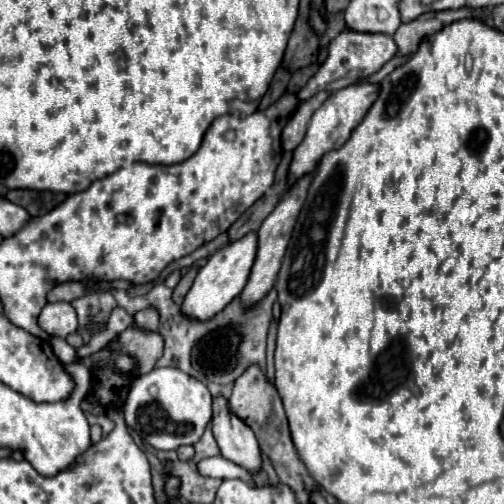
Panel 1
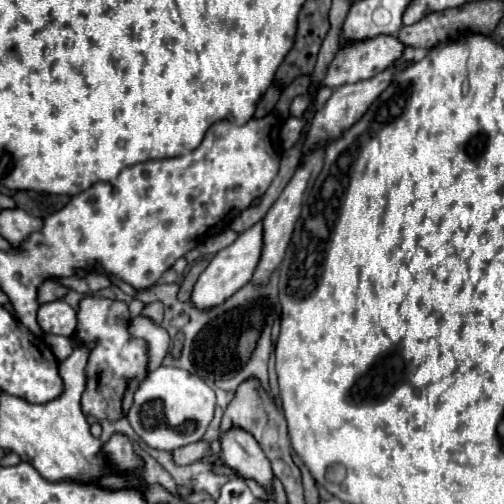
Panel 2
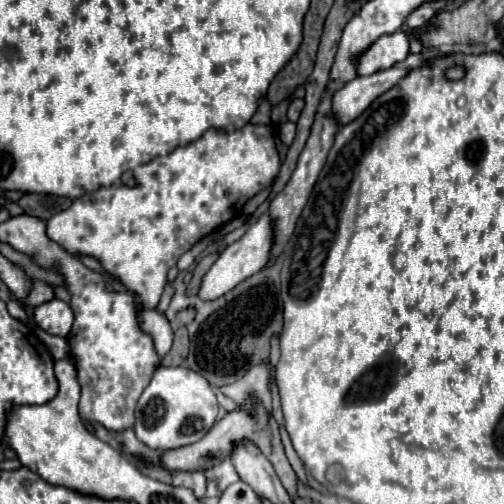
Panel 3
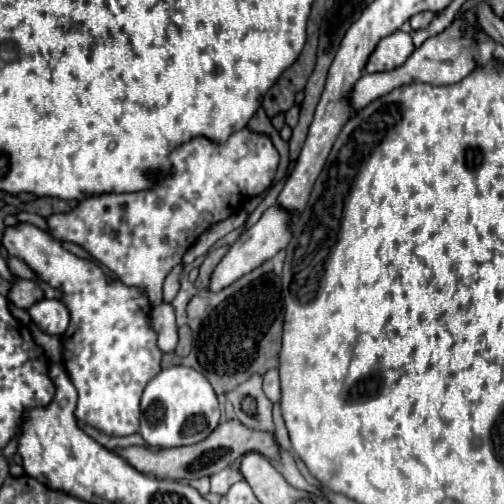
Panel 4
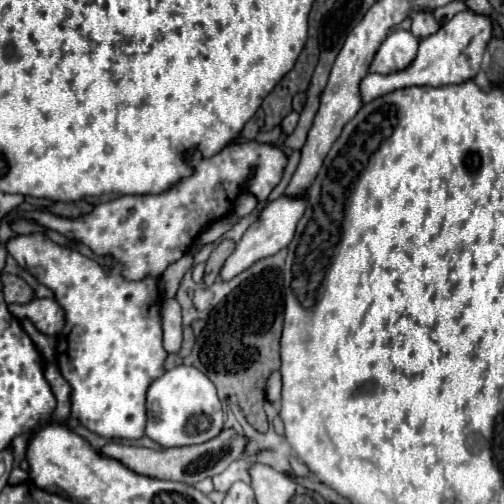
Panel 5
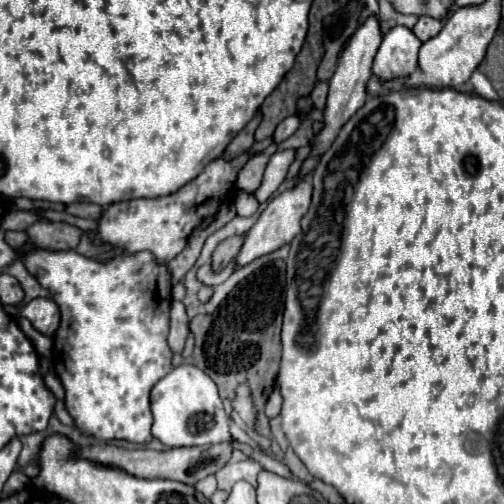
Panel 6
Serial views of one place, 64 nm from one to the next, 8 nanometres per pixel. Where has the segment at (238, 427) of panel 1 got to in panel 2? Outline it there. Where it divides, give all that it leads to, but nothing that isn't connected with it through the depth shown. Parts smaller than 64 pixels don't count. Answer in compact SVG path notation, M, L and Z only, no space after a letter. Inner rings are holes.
M228 430L222 440L222 458L244 480L256 480L264 490L274 490L270 462L258 442L244 430Z

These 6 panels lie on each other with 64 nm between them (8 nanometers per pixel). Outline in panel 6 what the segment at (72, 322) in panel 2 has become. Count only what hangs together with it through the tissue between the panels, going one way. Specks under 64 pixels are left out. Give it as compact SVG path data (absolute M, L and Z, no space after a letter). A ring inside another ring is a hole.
M34 298L24 308L20 308L18 314L28 318L32 326L46 336L52 336L60 326L60 310L50 298Z

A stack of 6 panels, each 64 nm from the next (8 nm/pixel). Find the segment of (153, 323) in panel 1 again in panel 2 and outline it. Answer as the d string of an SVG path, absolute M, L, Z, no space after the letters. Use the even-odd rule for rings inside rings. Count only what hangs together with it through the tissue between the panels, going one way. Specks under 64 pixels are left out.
M152 302L152 304L148 304L148 306L144 308L142 314L148 316L148 318L152 318L154 322L162 322L162 316L164 316L164 304L160 304L160 302Z

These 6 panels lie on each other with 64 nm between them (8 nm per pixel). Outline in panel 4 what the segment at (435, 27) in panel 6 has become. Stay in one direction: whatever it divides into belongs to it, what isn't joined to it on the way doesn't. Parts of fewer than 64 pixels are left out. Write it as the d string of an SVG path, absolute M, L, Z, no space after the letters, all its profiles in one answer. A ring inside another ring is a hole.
M420 12L420 14L412 16L412 18L410 18L412 30L416 32L416 30L422 30L422 28L428 28L430 22L432 22L432 18L434 18L434 12Z

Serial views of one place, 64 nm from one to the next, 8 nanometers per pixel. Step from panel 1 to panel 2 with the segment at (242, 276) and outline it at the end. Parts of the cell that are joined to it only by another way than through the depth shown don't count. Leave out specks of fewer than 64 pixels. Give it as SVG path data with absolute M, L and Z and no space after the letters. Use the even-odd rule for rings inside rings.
M262 220L256 222L252 228L248 228L246 232L242 232L238 236L238 240L234 244L230 244L228 248L220 250L208 264L208 268L200 274L194 292L192 292L192 302L200 308L212 308L222 304L226 298L230 298L236 290L240 290L252 276L254 270L260 262L260 254L262 254Z

